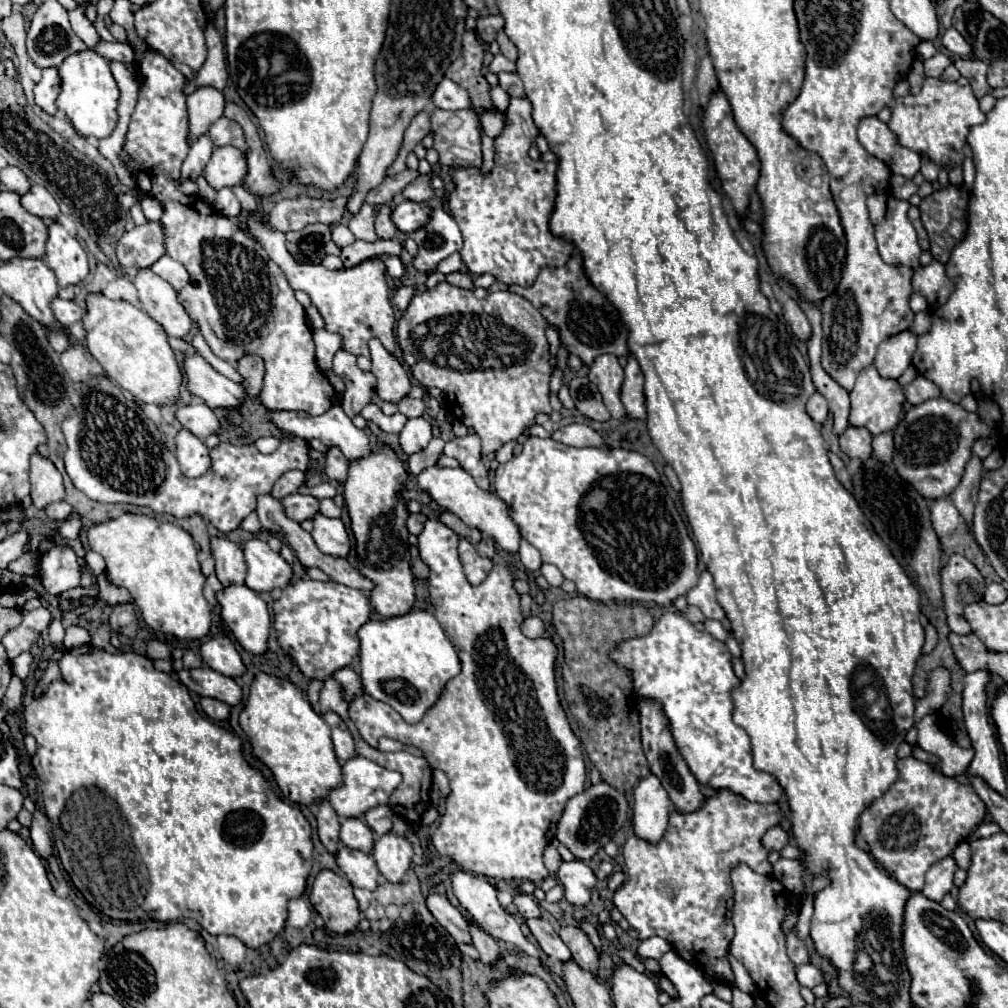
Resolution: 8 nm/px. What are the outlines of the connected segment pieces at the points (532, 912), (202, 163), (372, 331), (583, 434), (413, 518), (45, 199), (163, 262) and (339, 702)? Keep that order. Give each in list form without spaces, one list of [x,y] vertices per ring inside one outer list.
[[[519,892],[513,899],[519,912],[526,918],[541,917],[541,911],[533,895]]]
[[[202,136],[198,138],[196,142],[190,144],[190,152],[182,164],[182,178],[190,178],[190,180],[198,180],[212,156],[212,150],[214,150],[214,144],[210,142],[208,136]]]
[[[258,214],[248,216],[246,226],[248,226],[250,234],[268,252],[268,256],[282,268],[292,290],[304,290],[310,296],[312,304],[318,308],[318,312],[324,320],[324,328],[328,332],[342,336],[342,348],[346,352],[370,358],[368,342],[372,338],[378,338],[390,354],[398,352],[398,346],[394,340],[394,320],[396,318],[394,318],[394,310],[388,302],[388,286],[386,286],[386,278],[384,278],[382,260],[372,258],[354,268],[328,270],[322,264],[296,262],[294,256],[286,250],[284,234],[280,230],[270,228],[266,222],[262,222],[262,218]]]
[[[586,424],[562,426],[556,432],[552,432],[552,438],[556,442],[562,442],[566,446],[576,446],[576,448],[582,448],[582,446],[596,446],[596,448],[600,448],[602,446],[602,438]]]
[[[423,513],[411,514],[407,520],[407,529],[409,533],[418,536],[423,528],[423,522],[427,520],[427,516]]]
[[[32,184],[30,190],[20,198],[20,202],[30,214],[40,218],[54,220],[60,214],[56,200],[50,196],[50,192],[44,186],[38,186],[38,184]]]
[[[164,254],[162,258],[158,258],[150,268],[152,268],[154,274],[158,274],[158,276],[164,278],[166,282],[170,282],[174,290],[180,290],[180,288],[184,288],[184,286],[190,282],[188,270],[186,270],[180,262],[172,260],[172,258],[166,256],[166,254]]]
[[[326,678],[322,692],[320,692],[320,708],[326,710],[336,710],[344,720],[348,720],[348,700],[342,696],[342,686],[336,678]]]

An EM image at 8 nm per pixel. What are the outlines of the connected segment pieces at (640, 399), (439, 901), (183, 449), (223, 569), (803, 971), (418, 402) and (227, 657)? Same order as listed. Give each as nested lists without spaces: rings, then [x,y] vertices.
[[[628,356],[628,364],[624,366],[624,382],[620,388],[620,400],[624,404],[626,416],[644,420],[646,418],[646,406],[644,406],[644,376],[634,356]]]
[[[428,894],[426,896],[426,908],[430,914],[448,930],[448,934],[456,942],[470,942],[470,934],[466,934],[466,918],[458,908],[454,908],[448,898],[440,894]]]
[[[180,430],[176,434],[176,458],[188,478],[198,478],[210,468],[208,448],[198,436],[190,434],[188,430]]]
[[[210,536],[210,550],[216,562],[216,576],[222,584],[244,584],[246,562],[242,548],[224,536]]]
[[[802,964],[796,968],[796,978],[800,982],[800,986],[808,986],[808,988],[814,988],[816,984],[822,982],[822,972],[812,966],[812,964]]]
[[[403,398],[402,402],[402,414],[408,418],[420,417],[425,410],[425,404],[421,399]]]
[[[216,634],[208,638],[206,642],[202,642],[200,656],[212,670],[224,676],[234,678],[244,672],[244,664],[242,664],[240,654],[236,652],[236,646],[224,634]]]

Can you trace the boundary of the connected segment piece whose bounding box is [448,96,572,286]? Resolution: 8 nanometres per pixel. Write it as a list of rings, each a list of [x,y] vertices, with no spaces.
[[[516,96],[510,98],[510,104],[508,104],[508,108],[506,108],[506,120],[504,120],[506,124],[504,124],[502,132],[494,138],[494,146],[496,146],[496,160],[494,160],[494,162],[496,162],[496,166],[494,166],[488,174],[482,174],[480,168],[476,168],[476,166],[456,168],[456,170],[452,172],[452,180],[454,180],[456,188],[454,188],[454,192],[450,194],[450,198],[448,198],[450,214],[456,216],[454,220],[458,222],[460,232],[462,232],[462,236],[464,236],[464,246],[462,246],[462,250],[460,250],[460,256],[462,256],[462,262],[466,264],[468,272],[474,274],[474,276],[492,274],[498,282],[518,284],[518,286],[532,286],[534,280],[536,280],[536,276],[538,276],[538,272],[540,272],[542,268],[546,268],[546,266],[564,266],[566,260],[570,258],[570,252],[572,252],[572,244],[570,244],[570,242],[564,242],[564,240],[552,236],[552,232],[548,230],[548,218],[550,218],[550,214],[552,214],[554,196],[556,196],[556,164],[554,164],[554,162],[534,162],[534,160],[528,156],[528,148],[532,146],[534,138],[538,136],[538,128],[536,128],[534,122],[532,122],[532,106],[528,106],[528,104],[530,104],[530,102],[528,102],[526,98],[516,98]]]

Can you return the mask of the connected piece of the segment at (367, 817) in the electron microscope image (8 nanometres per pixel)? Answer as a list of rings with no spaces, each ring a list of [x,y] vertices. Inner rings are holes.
[[[388,806],[370,808],[362,818],[376,836],[382,836],[386,834],[386,830],[392,830],[392,810]]]

